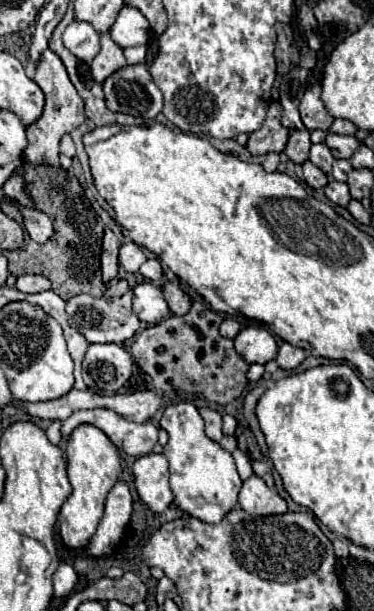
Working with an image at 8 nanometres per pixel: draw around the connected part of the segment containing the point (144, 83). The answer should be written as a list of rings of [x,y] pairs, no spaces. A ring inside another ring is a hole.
[[[125,65],[103,83],[105,103],[111,111],[153,119],[163,109],[163,95],[153,83],[147,65]]]

